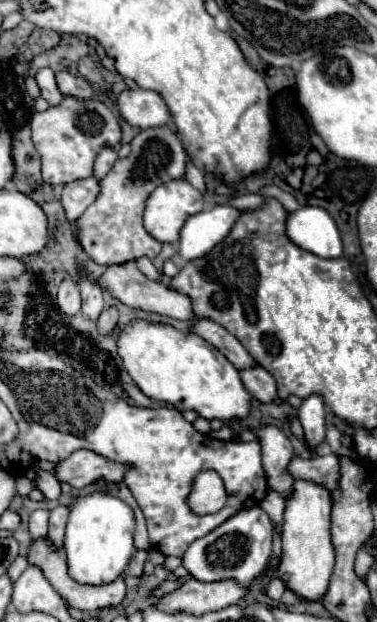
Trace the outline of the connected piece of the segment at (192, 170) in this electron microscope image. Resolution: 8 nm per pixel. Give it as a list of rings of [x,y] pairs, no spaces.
[[[187,160],[187,164],[185,164],[185,180],[191,184],[191,186],[195,186],[197,190],[201,190],[201,192],[205,192],[205,180],[203,180],[203,172],[191,162],[191,160]]]

